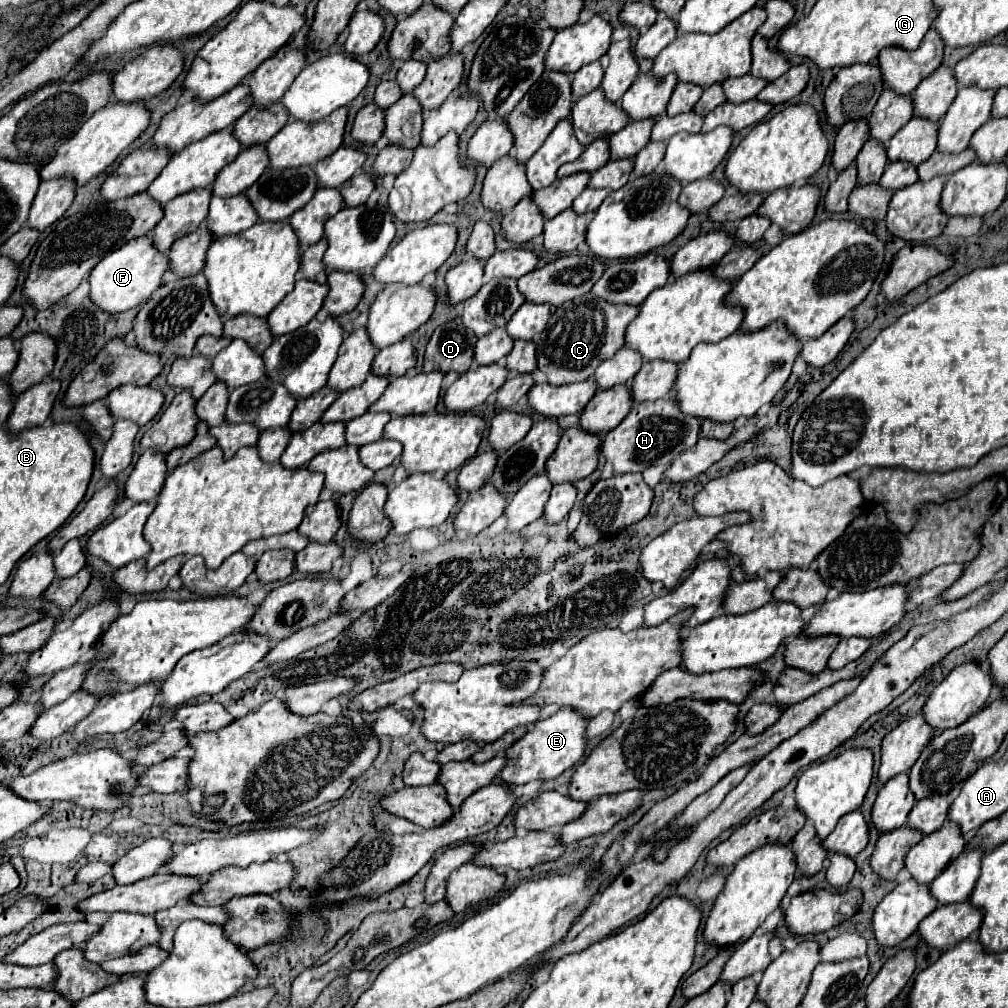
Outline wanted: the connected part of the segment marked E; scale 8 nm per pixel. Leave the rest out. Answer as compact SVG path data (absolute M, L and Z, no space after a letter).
M562 707L552 717L542 719L506 751L508 765L502 769L502 773L498 773L498 779L508 785L524 785L534 779L554 779L562 775L584 757L588 745L588 721L590 719L584 719L580 711L572 711L572 707Z

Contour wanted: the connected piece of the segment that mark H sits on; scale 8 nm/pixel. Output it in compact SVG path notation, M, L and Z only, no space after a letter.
M672 399L644 401L632 407L630 415L600 445L600 461L612 465L612 473L642 473L650 465L670 465L682 451L694 447L700 439L700 421L684 415Z

